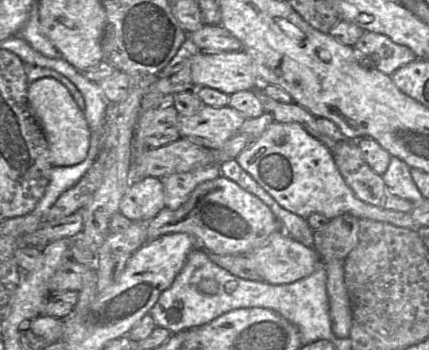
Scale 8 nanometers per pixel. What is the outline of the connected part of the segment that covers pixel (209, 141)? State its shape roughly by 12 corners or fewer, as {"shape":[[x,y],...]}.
{"shape":[[203,105],[178,117],[181,138],[216,150],[246,118]]}

